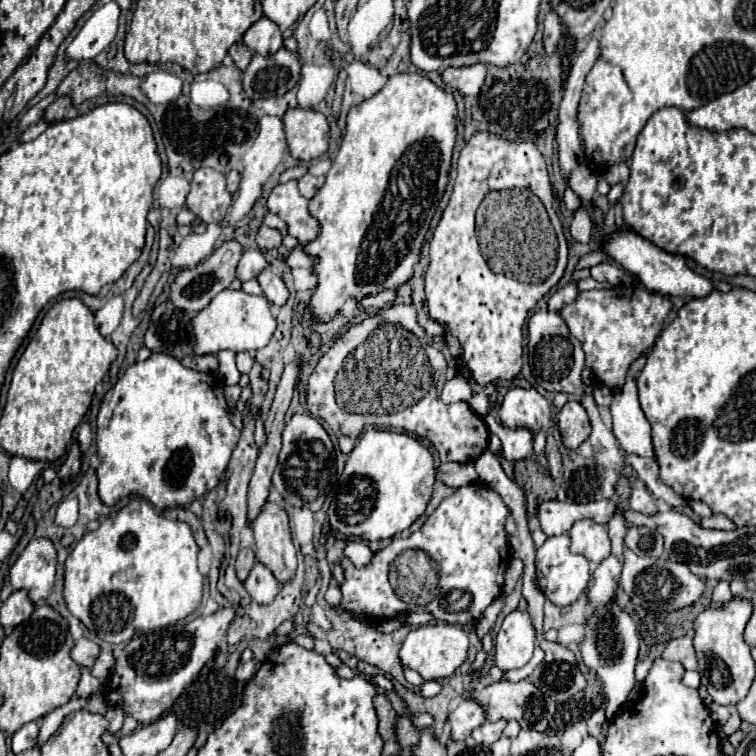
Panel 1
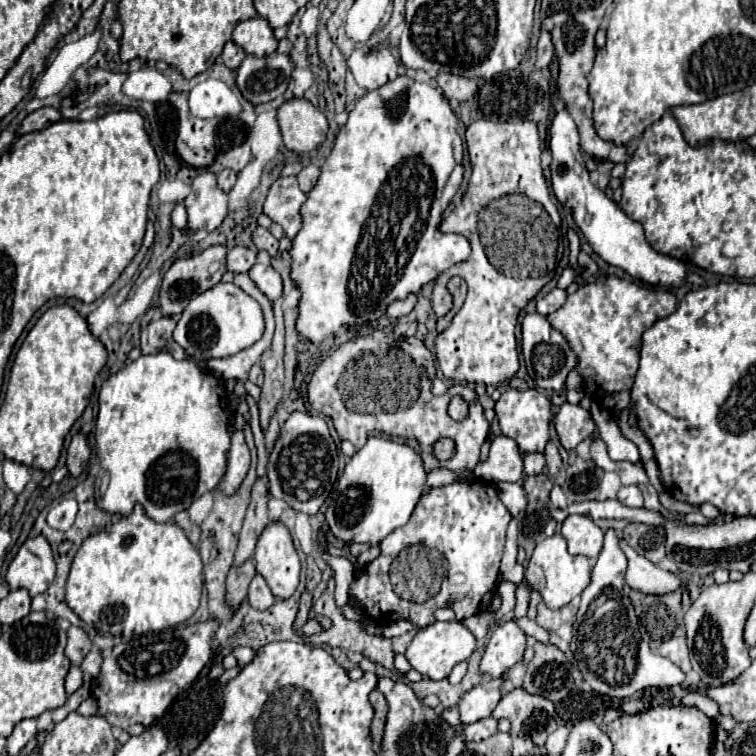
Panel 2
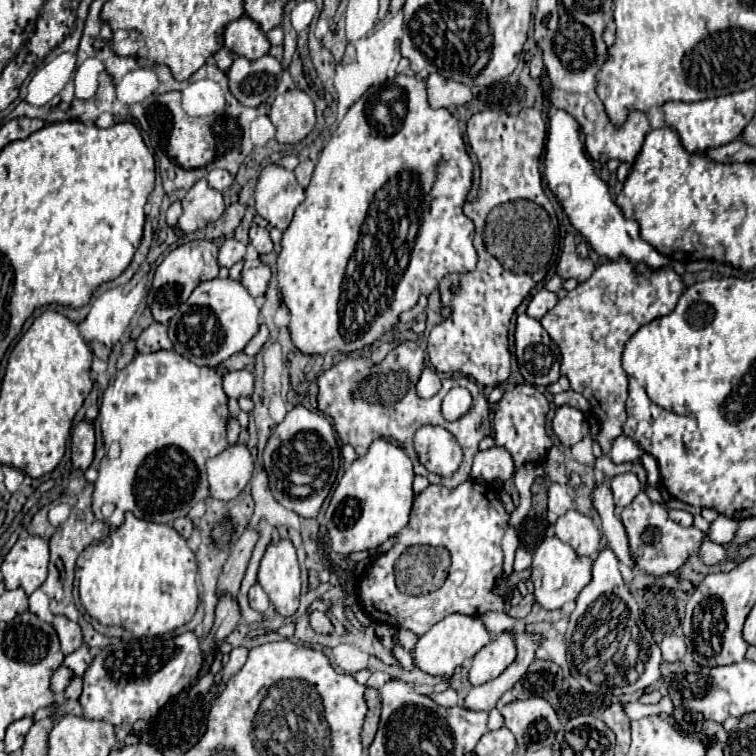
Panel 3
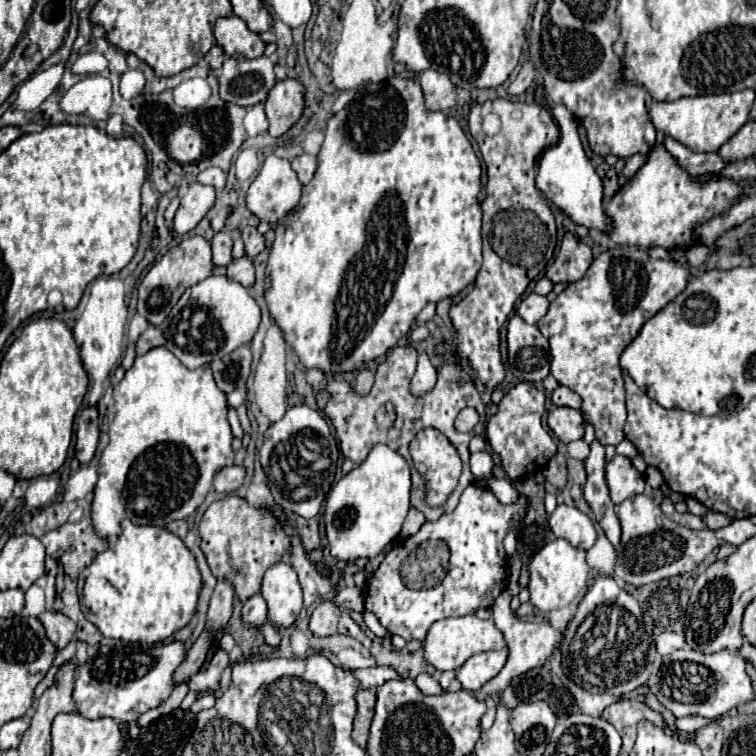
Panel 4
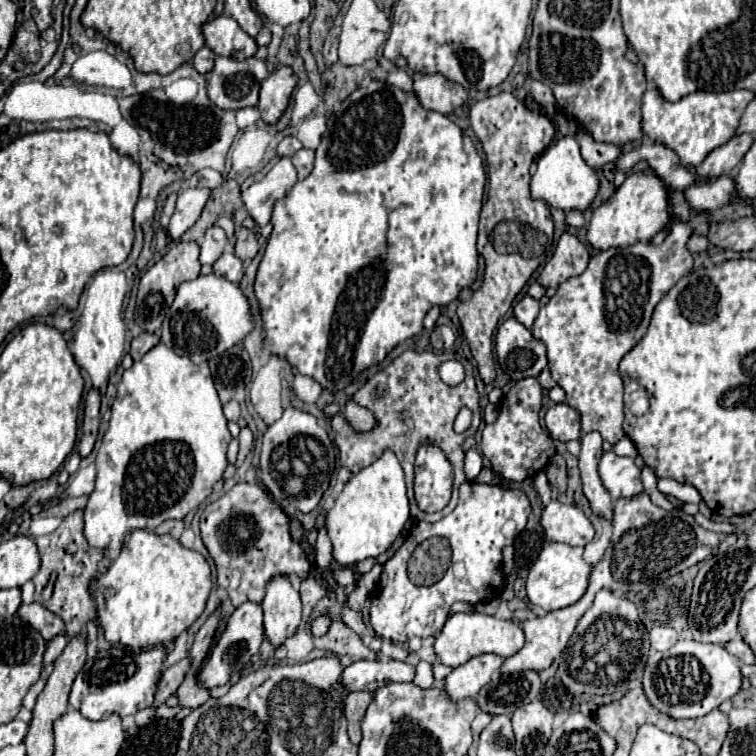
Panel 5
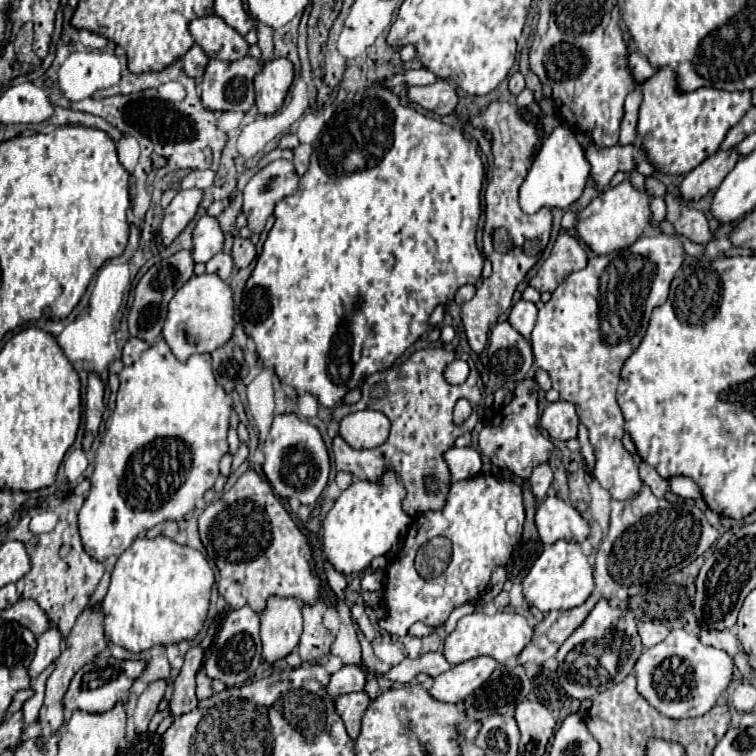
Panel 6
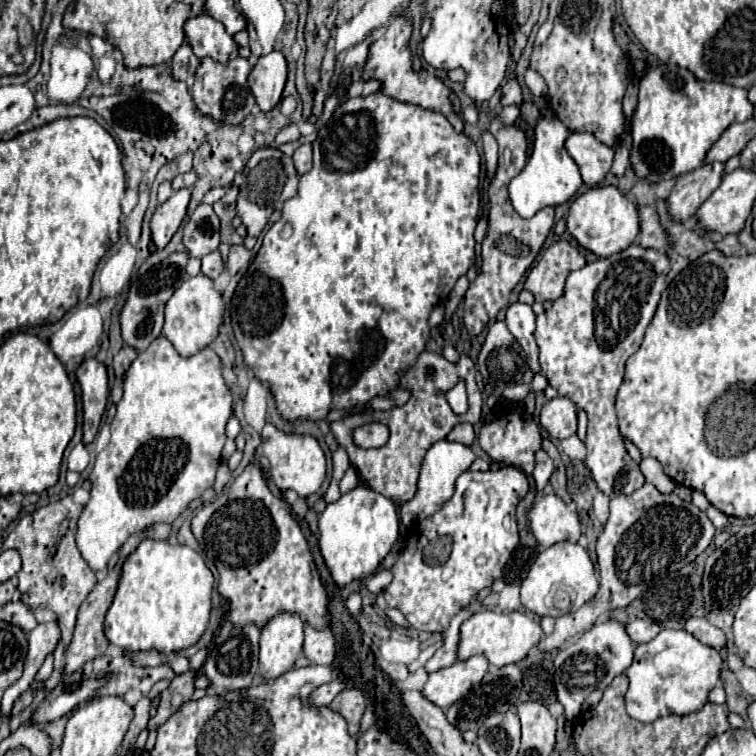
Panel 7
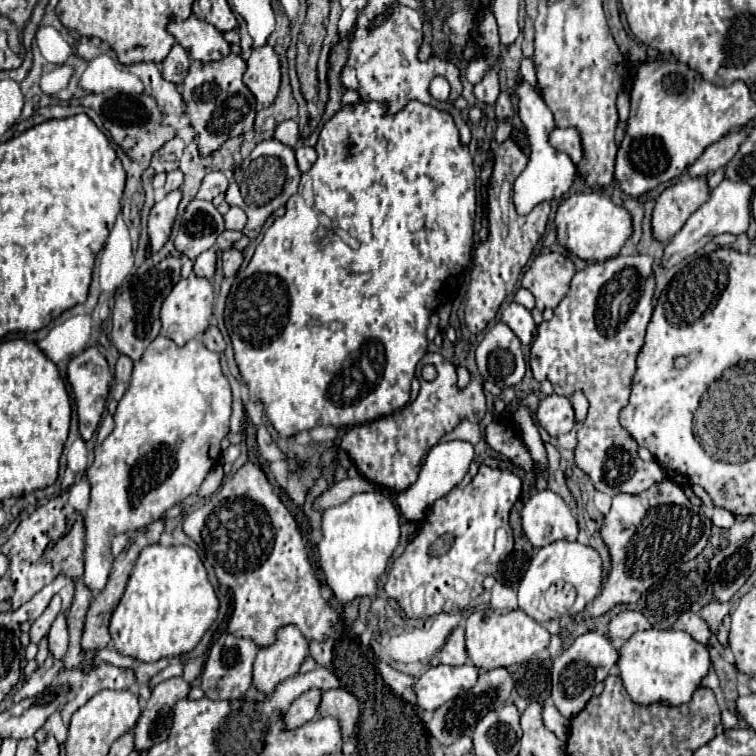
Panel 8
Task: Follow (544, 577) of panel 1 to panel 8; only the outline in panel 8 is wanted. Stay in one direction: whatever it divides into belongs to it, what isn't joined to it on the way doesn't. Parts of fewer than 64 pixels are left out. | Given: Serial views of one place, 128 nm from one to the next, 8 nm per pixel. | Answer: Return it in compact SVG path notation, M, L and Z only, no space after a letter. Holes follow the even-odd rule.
M558 540L558 542L552 542L552 544L544 546L544 548L540 548L534 554L534 558L530 560L530 566L528 566L524 578L522 578L520 586L518 586L518 606L530 618L534 618L534 620L538 620L542 624L548 622L550 618L556 618L556 616L550 616L546 612L542 612L540 602L542 602L544 592L558 580L570 582L578 592L576 602L574 602L574 606L570 608L568 614L574 616L574 614L582 612L584 606L590 604L598 596L598 592L602 588L602 558L600 558L600 554L592 546L584 546L580 542L568 542L568 540Z

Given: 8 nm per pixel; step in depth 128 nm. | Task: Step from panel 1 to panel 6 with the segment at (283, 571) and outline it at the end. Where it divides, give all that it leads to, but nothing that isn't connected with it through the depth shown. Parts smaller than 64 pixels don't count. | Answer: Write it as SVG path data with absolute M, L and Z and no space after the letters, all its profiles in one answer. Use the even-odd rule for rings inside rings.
M272 596L266 610L260 614L260 622L262 656L266 662L274 664L298 646L302 634L302 612L298 600Z

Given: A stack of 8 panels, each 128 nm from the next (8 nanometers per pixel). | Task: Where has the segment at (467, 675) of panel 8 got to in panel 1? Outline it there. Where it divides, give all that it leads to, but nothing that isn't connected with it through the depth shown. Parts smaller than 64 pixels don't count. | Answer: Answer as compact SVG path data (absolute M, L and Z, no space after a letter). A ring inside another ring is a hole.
M514 610L504 618L496 634L494 664L504 672L512 668L522 668L532 658L534 646L536 636L528 612Z

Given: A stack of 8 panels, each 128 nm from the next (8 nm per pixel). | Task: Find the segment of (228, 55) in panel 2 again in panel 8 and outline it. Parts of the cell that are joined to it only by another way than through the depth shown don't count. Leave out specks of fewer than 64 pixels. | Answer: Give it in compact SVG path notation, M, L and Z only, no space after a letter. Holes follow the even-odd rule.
M174 44L172 50L168 52L168 56L162 62L162 76L168 82L182 84L182 80L188 72L188 66L190 66L188 54L184 52L184 48L180 48L180 44Z

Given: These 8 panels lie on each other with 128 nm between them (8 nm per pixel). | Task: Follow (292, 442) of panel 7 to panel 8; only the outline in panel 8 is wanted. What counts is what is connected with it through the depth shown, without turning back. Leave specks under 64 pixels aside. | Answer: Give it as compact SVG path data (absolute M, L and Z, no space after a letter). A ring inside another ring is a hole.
M258 426L258 452L264 460L286 460L286 456L280 452L280 448L272 442L270 434L266 432L266 426Z

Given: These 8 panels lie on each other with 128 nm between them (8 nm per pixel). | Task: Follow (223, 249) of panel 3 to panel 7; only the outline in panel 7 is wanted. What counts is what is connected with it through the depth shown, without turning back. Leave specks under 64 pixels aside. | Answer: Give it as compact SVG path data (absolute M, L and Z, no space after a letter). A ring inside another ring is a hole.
M200 204L194 214L184 224L186 250L194 258L202 258L208 252L216 250L220 244L220 218L214 214L212 206Z

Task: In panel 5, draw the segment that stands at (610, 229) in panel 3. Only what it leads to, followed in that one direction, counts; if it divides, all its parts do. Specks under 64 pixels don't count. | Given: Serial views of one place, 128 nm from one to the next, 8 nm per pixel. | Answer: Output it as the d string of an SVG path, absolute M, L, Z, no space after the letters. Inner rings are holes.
M562 136L558 140L554 140L546 148L546 152L538 158L536 172L534 172L532 182L530 182L530 194L534 200L544 200L550 206L564 210L564 212L574 210L574 208L586 210L594 200L598 186L600 186L600 182L598 182L596 170L584 162L576 138L574 136Z

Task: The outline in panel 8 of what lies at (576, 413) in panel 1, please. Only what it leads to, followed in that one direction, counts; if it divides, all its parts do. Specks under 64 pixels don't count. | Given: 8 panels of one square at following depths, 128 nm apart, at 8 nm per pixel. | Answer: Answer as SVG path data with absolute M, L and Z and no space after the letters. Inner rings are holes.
M550 394L550 396L542 398L542 402L536 410L536 420L552 438L570 432L576 424L570 400L566 396L558 396L558 394Z

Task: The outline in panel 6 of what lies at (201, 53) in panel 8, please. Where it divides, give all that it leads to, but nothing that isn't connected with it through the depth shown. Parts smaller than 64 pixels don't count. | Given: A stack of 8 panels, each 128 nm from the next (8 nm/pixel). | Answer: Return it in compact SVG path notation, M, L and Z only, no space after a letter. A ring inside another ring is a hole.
M202 16L190 22L190 34L194 42L204 50L208 58L218 60L240 60L248 54L246 40L224 24L218 16Z

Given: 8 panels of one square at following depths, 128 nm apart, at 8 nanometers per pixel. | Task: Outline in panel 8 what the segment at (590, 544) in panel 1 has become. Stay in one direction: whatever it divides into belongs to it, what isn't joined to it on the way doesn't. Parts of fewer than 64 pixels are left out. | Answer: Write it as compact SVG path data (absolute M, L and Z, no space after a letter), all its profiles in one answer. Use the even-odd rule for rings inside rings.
M552 490L536 492L520 510L522 530L534 548L556 540L576 540L578 522L566 502Z

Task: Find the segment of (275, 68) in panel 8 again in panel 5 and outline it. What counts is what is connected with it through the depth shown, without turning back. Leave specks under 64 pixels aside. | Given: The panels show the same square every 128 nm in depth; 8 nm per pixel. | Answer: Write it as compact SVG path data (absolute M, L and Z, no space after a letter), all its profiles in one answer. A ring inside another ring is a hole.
M290 66L276 68L262 84L260 84L260 100L258 110L264 122L274 124L286 110L290 102L290 94L298 84L298 76Z

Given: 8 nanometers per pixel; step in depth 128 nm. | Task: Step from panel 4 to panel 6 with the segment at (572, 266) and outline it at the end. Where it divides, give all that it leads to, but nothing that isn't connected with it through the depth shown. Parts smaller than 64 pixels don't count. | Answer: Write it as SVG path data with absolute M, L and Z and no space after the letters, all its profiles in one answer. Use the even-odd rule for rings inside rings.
M560 234L552 246L550 256L544 260L536 276L530 280L530 286L542 292L554 292L558 284L576 270L586 266L586 250L570 234Z

